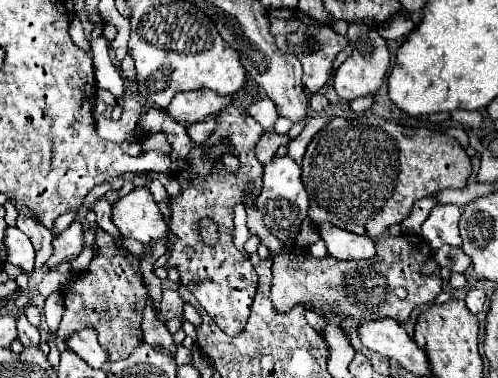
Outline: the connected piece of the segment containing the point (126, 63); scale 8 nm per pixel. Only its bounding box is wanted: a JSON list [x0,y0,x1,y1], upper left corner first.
[122,55,136,83]

